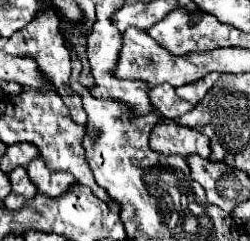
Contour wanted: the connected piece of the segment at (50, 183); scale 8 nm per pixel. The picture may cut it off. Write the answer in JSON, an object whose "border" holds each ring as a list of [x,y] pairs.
{"border":[[[35,157],[27,165],[27,171],[29,171],[29,177],[33,179],[33,183],[39,187],[39,191],[49,197],[59,197],[75,181],[75,177],[69,171],[51,171],[49,167],[45,167],[41,157]]]}

